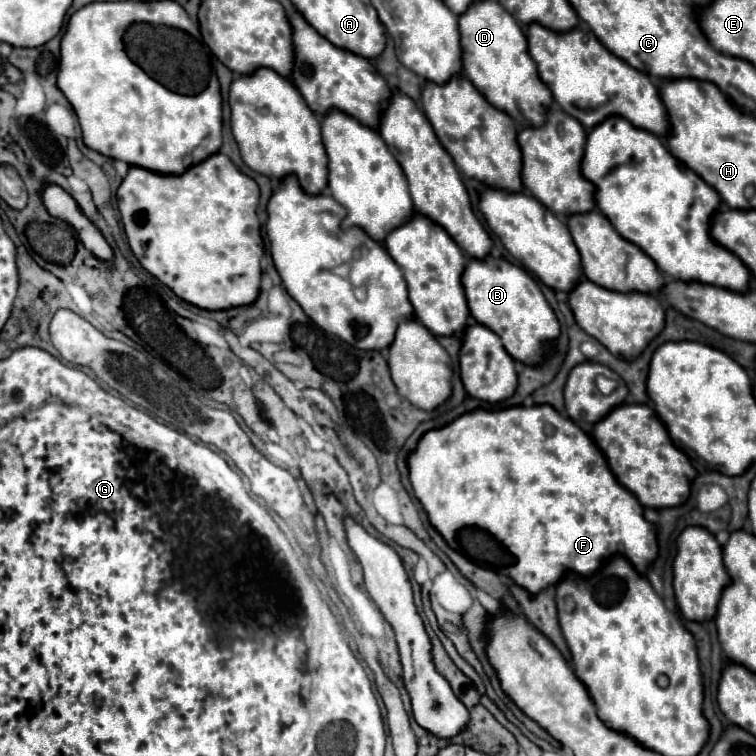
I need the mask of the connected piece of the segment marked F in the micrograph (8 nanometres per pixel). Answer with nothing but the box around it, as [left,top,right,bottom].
[409,405,659,593]

